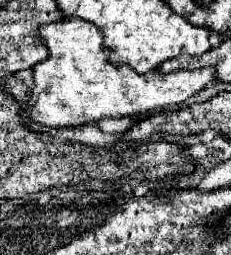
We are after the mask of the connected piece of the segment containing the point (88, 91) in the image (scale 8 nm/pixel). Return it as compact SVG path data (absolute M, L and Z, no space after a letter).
M65 19L43 25L39 35L49 47L49 57L33 67L35 87L29 99L29 113L37 123L47 127L77 127L107 117L141 117L183 103L215 81L215 71L211 71L211 67L173 73L135 73L131 67L115 67L105 55L103 31L85 19Z

